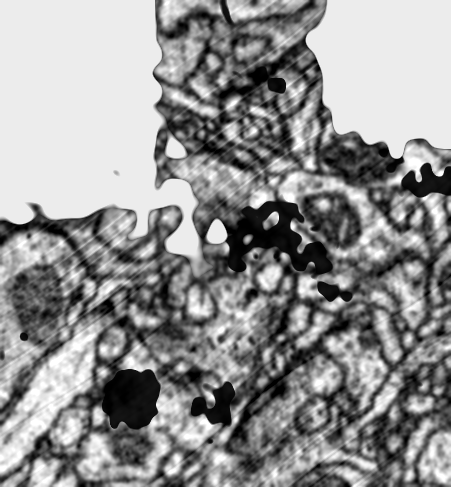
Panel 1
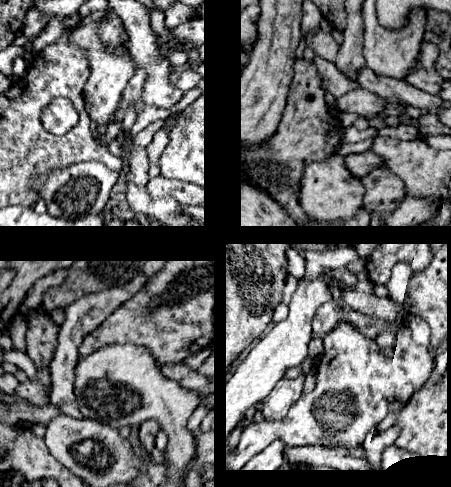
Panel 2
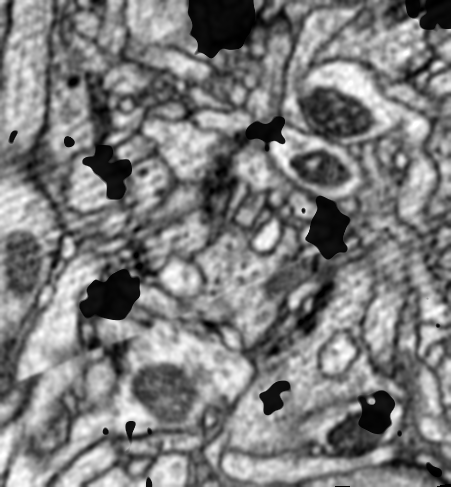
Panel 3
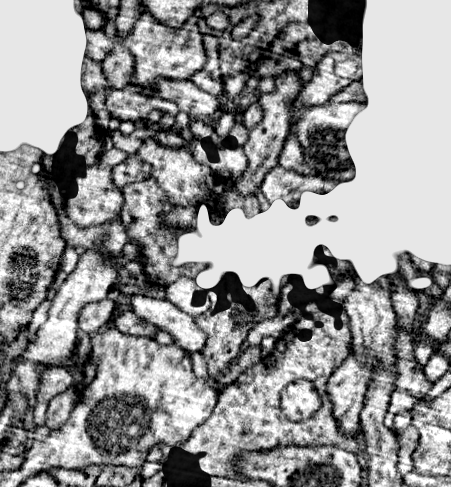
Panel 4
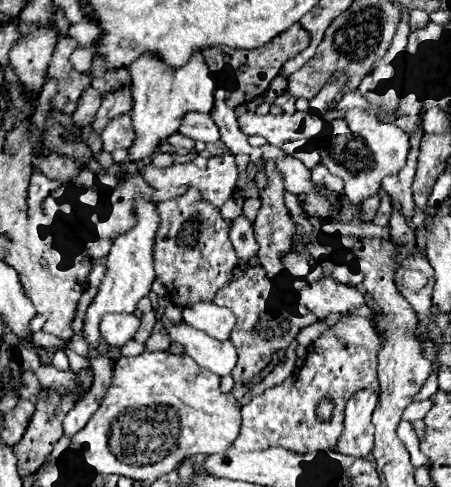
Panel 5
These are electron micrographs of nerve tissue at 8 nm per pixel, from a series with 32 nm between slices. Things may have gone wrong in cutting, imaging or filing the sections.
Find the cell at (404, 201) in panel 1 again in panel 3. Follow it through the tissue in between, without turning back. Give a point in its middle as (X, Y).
(387, 148)

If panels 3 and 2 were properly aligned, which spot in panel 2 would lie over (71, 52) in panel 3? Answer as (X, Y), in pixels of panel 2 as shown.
(312, 72)

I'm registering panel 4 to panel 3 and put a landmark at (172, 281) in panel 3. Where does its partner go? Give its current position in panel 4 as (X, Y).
(183, 296)

